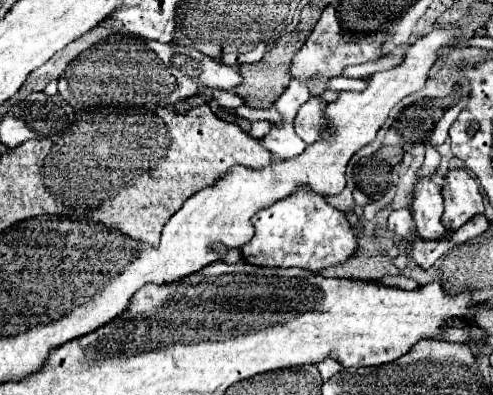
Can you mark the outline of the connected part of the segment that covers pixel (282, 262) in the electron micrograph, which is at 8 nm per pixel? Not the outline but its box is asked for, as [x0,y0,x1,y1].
[241,188,357,272]

